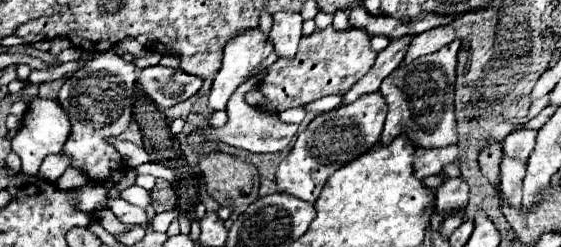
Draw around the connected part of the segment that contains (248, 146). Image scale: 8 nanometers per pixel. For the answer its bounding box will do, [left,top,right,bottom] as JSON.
[205,69,299,152]

